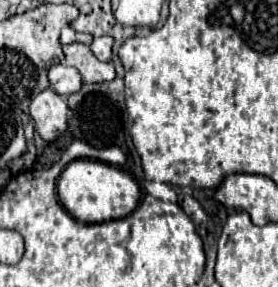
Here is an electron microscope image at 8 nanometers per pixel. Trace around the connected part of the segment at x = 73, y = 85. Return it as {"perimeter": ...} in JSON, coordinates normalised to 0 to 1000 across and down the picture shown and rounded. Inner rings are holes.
{"perimeter":[[[191,226],[176,240],[176,282],[183,282],[183,310],[198,324],[212,324],[219,338],[241,338],[241,331],[263,331],[291,310],[299,296],[299,275],[291,275],[291,254],[270,240],[270,233],[248,233],[248,226]]]}

